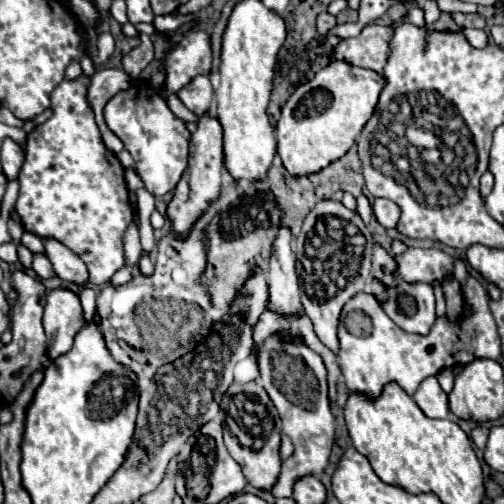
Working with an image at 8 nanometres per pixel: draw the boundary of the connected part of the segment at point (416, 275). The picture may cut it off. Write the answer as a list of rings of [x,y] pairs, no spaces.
[[[409,247],[403,255],[397,257],[399,269],[395,283],[399,281],[423,281],[431,283],[433,279],[443,279],[445,273],[453,271],[453,257],[441,249],[415,249]]]

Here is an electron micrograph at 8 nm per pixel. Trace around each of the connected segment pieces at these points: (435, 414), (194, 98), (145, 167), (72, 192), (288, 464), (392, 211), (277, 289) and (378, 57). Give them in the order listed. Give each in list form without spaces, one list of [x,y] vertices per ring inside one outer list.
[[[427,377],[419,385],[413,399],[427,417],[433,417],[433,419],[449,417],[449,399],[447,399],[447,393],[441,389],[437,377]]]
[[[197,75],[189,85],[179,91],[179,99],[183,105],[193,111],[197,117],[213,109],[213,89],[207,75]]]
[[[145,81],[135,83],[139,85],[131,85],[127,91],[117,93],[105,105],[105,123],[123,141],[125,149],[135,161],[143,183],[157,197],[175,191],[183,171],[187,169],[189,131],[185,123],[171,113],[157,89],[145,85]]]
[[[79,75],[73,81],[63,81],[51,93],[51,111],[53,115],[27,135],[27,155],[21,173],[19,173],[19,199],[15,211],[25,229],[33,231],[39,237],[53,237],[69,247],[75,255],[83,259],[89,269],[89,283],[103,285],[109,283],[113,273],[123,267],[123,243],[121,237],[131,223],[133,209],[129,203],[129,191],[123,179],[123,165],[117,157],[105,147],[101,133],[95,123],[95,113],[89,105],[87,91],[91,87],[89,75]]]
[[[279,333],[269,335],[257,349],[259,383],[275,403],[283,421],[283,433],[291,439],[295,451],[281,463],[281,473],[271,487],[273,497],[291,497],[293,481],[299,475],[319,475],[329,463],[335,437],[335,417],[331,413],[327,369],[323,359],[305,345],[303,339],[285,339]]]
[[[375,199],[373,201],[373,213],[377,217],[377,221],[383,225],[383,227],[397,227],[399,223],[399,207],[391,201],[391,199]]]
[[[279,227],[277,237],[271,247],[269,259],[269,291],[271,291],[271,305],[277,307],[279,313],[297,313],[301,311],[299,299],[299,277],[295,271],[295,255],[291,249],[293,233],[289,227]]]
[[[367,25],[359,37],[343,39],[333,53],[333,59],[343,59],[355,63],[357,67],[383,71],[389,55],[389,39],[393,35],[391,27],[381,25]]]

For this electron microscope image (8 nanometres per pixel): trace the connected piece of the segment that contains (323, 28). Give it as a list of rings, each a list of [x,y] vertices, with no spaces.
[[[321,13],[317,17],[317,33],[319,35],[327,35],[335,25],[337,25],[337,19],[333,15],[329,15],[329,13]]]

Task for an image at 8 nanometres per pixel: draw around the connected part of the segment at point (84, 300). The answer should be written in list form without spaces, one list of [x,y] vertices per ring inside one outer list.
[[[83,287],[81,289],[81,305],[85,311],[85,319],[91,319],[91,315],[95,313],[95,301],[97,301],[97,293],[91,287]]]

